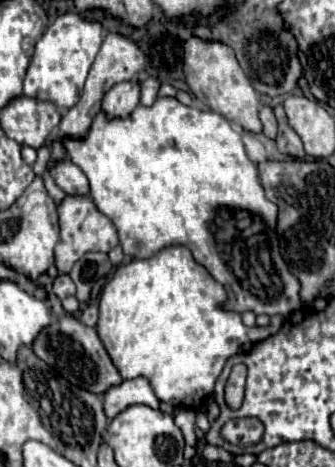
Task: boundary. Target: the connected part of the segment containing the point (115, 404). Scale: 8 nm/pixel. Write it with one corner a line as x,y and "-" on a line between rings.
145,377
123,381
121,385
113,385
113,389
107,389
103,393
103,407
109,419
113,419
117,413
127,409
129,405
137,405
137,403
147,405
151,409
159,409
159,399
155,397

